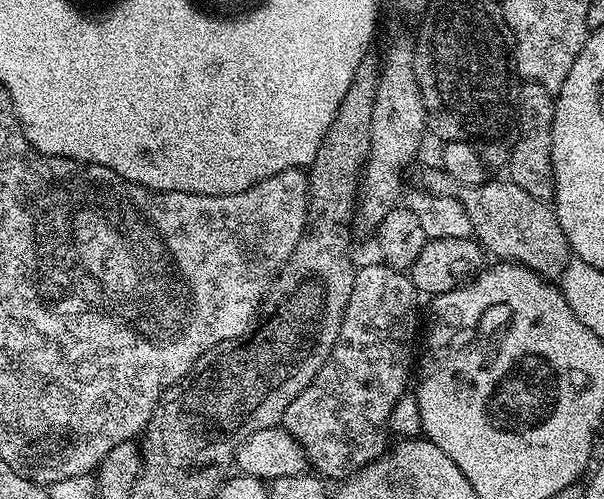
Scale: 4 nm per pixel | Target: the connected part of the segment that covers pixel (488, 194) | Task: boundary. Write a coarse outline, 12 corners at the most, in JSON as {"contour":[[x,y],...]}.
{"contour":[[510,180],[468,186],[473,237],[557,281],[571,261],[555,209]]}

